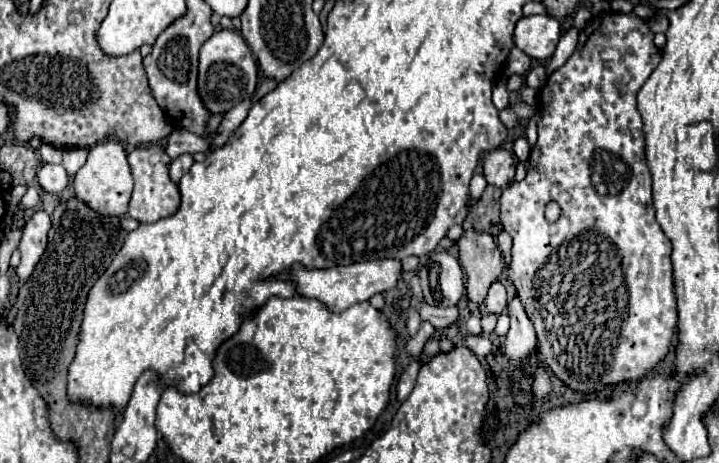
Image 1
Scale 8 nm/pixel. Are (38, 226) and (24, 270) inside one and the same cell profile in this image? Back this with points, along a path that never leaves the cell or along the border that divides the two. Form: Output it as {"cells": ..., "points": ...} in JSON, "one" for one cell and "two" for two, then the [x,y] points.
{"cells":"one","points":[[29,246]]}

